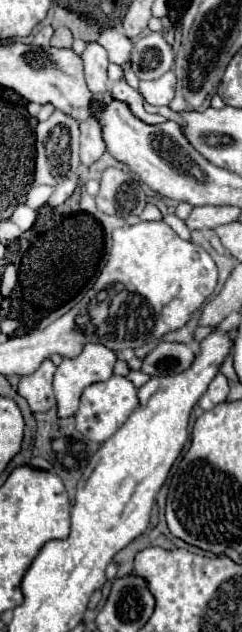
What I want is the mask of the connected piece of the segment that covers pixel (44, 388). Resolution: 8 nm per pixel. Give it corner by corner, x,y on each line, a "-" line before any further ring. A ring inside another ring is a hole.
44,359
44,363
32,373
22,375
18,381
18,395
22,395
30,409
36,411
48,411
56,405
54,391
52,391
52,377
54,377
56,365
50,359

